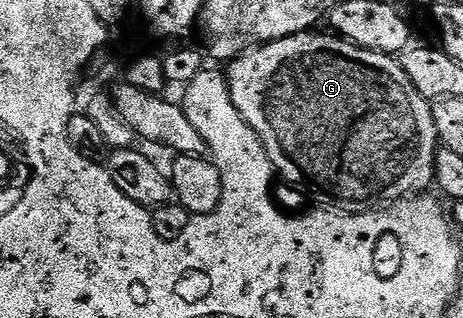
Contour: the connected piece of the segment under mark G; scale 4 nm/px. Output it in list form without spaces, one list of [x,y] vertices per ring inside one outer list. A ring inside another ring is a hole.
[[[320,31],[299,32],[293,36],[272,40],[269,44],[250,48],[243,56],[237,56],[227,65],[228,89],[234,106],[238,106],[238,114],[246,118],[248,125],[256,131],[258,138],[264,143],[264,149],[273,169],[279,175],[281,172],[290,183],[297,184],[300,188],[308,187],[316,192],[325,192],[326,195],[333,196],[344,204],[356,204],[352,206],[359,206],[364,210],[376,210],[381,206],[394,204],[397,200],[427,193],[436,179],[436,153],[441,147],[440,136],[434,126],[431,103],[416,89],[414,82],[408,77],[406,70],[402,70],[395,55],[375,52],[352,44],[349,40],[343,40],[341,36]]]

